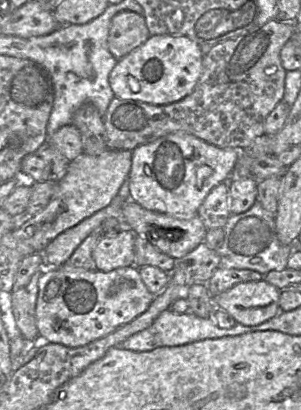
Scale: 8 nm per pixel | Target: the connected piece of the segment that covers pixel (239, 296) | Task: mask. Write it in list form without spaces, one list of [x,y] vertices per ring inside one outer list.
[[[262,280],[239,283],[213,298],[216,309],[230,314],[245,326],[260,325],[281,312],[280,291]]]

